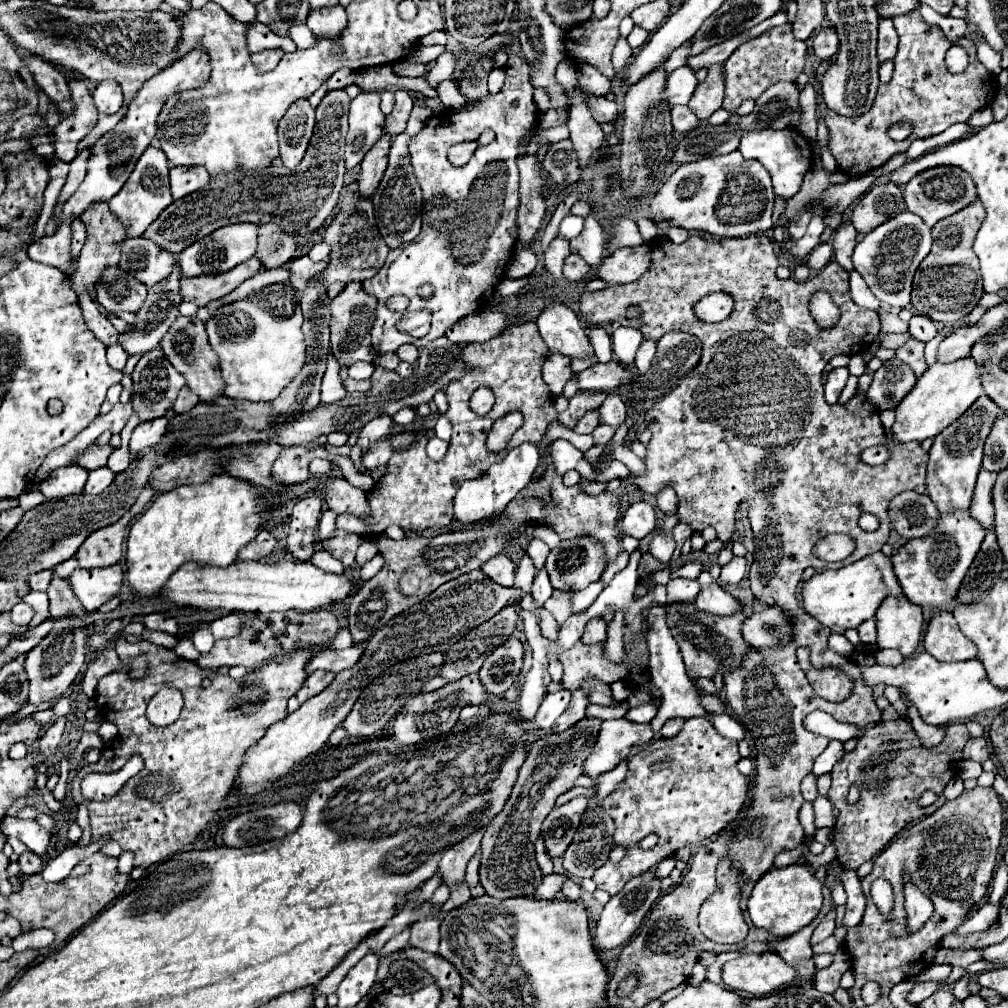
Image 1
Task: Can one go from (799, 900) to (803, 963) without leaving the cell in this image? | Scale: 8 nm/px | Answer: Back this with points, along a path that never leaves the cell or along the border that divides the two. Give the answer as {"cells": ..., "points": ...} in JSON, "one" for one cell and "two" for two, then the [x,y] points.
{"cells":"two","points":[[772,937],[777,939],[787,938],[809,925],[820,912],[823,906],[823,899]]}

